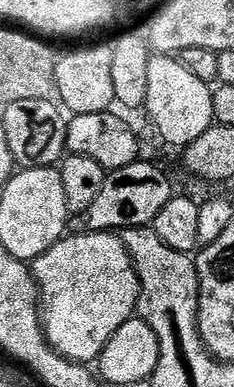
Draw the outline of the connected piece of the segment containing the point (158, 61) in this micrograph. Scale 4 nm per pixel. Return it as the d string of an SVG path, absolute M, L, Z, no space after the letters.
M153 55L146 90L147 112L153 126L160 131L161 138L177 150L183 150L194 142L194 138L202 138L202 134L214 126L212 88L202 82L202 78L190 74L190 70L186 70L175 55Z

